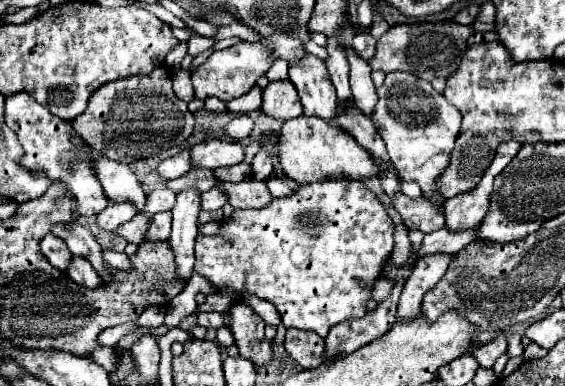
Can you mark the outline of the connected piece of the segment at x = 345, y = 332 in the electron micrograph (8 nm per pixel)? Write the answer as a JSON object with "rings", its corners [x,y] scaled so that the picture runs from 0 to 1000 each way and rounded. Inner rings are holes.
{"rings":[[[701,733],[694,764],[680,785],[669,785],[665,806],[651,806],[648,821],[641,821],[637,832],[612,832],[605,842],[595,842],[577,868],[573,935],[591,935],[687,863],[690,847],[701,837],[701,790],[708,759],[712,759],[712,738]]]}

